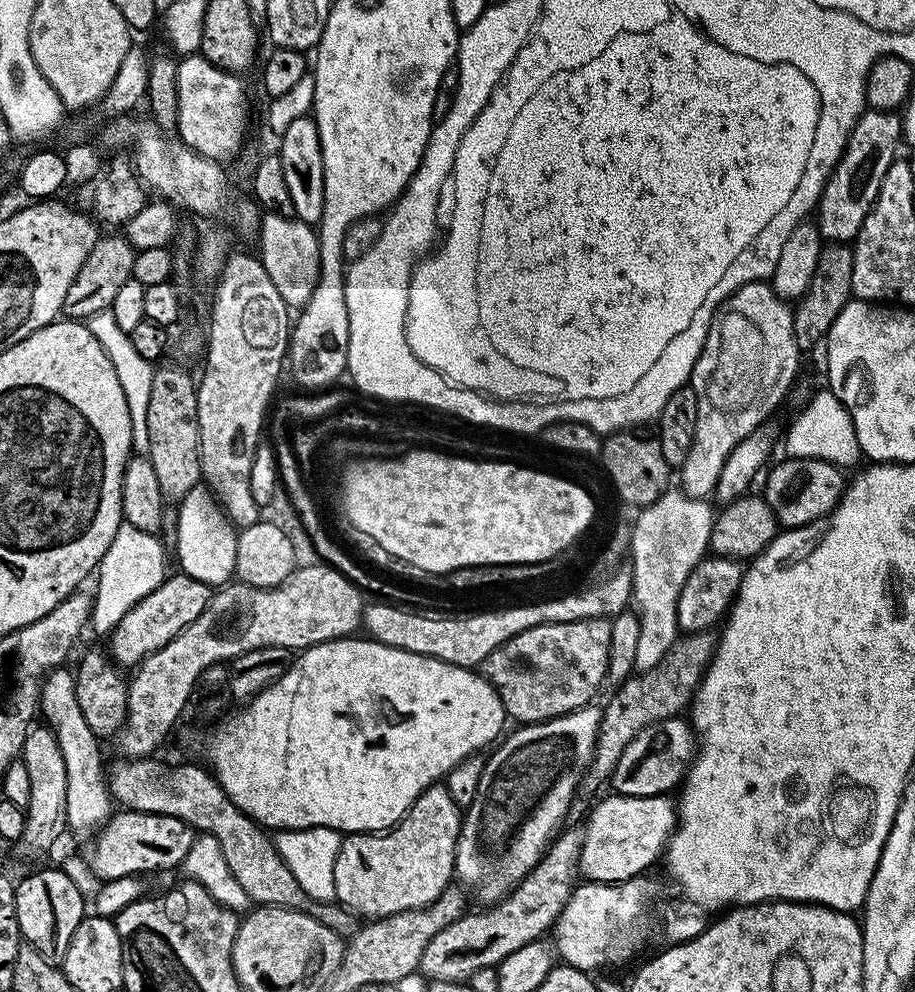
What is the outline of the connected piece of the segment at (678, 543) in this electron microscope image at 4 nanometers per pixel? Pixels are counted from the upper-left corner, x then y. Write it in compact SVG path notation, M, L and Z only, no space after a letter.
M668 490L665 494L657 498L655 502L646 507L644 516L638 517L638 527L633 534L636 538L630 547L630 557L633 564L630 565L632 574L632 600L635 607L639 609L640 633L638 634L638 654L636 655L636 668L643 670L658 666L662 654L670 650L670 646L678 638L676 626L676 603L678 594L694 566L705 559L709 551L708 539L712 533L712 522L714 519L714 508L708 505L709 501L704 498L697 498L688 495L683 490Z

